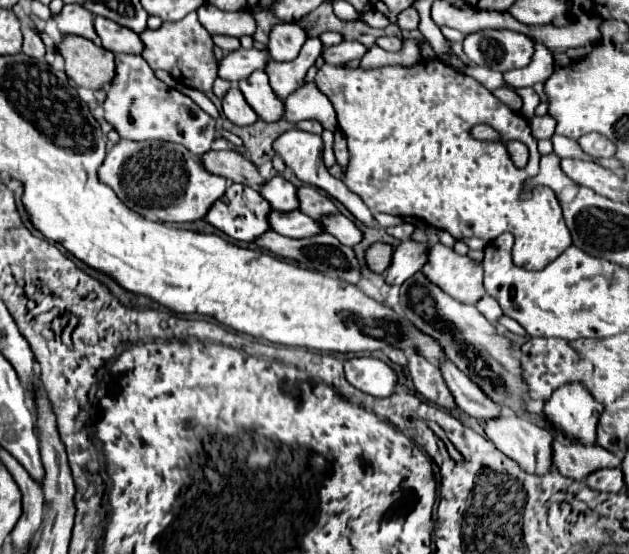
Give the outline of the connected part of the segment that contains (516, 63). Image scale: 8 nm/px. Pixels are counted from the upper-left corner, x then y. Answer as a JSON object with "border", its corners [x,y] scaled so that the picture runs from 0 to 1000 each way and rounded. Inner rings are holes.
{"border":[[[765,54],[752,58],[736,76],[739,97],[762,119],[793,130],[831,123],[847,105],[847,72],[816,54]]]}

